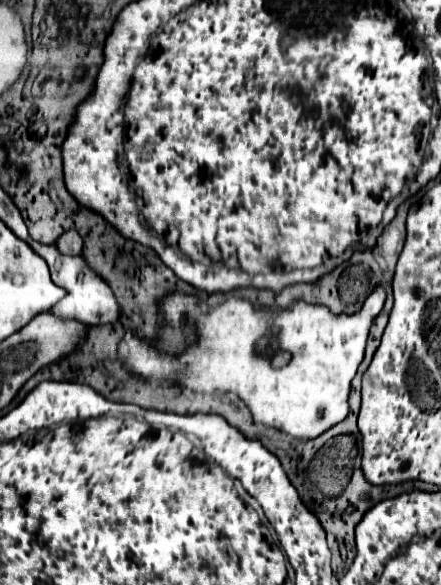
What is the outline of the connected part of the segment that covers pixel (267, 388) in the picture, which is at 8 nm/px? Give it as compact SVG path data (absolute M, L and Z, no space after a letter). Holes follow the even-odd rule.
M377 286L361 312L351 316L335 316L325 306L311 306L305 302L299 302L285 311L255 309L245 299L229 297L219 306L211 307L196 296L171 292L161 300L165 322L169 326L179 326L179 320L186 318L195 330L197 344L191 346L183 356L175 358L161 354L151 340L131 338L121 342L119 360L129 364L129 370L157 384L177 382L191 388L194 393L202 394L235 392L241 400L245 400L255 420L279 428L291 436L315 438L333 424L341 422L349 412L347 396L351 380L363 360L371 322L381 312L385 296L385 288ZM267 316L269 322L265 322ZM271 328L281 330L279 344L293 354L293 360L285 368L271 368L271 354L259 358L253 352L257 330L259 334L265 334Z

